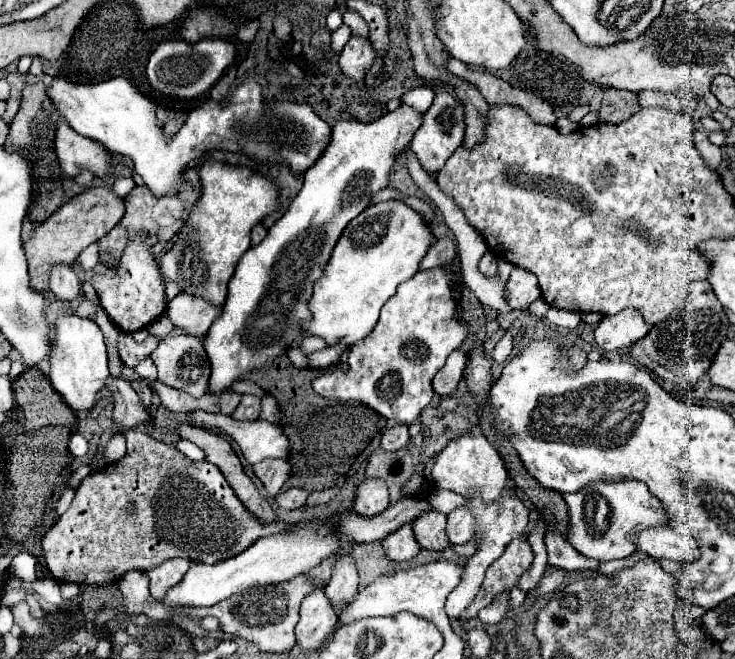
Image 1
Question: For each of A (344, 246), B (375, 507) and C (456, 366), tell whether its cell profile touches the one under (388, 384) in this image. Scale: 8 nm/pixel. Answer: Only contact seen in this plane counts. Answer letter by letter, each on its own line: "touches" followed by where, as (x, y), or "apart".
A: touches (381, 308)
B: apart
C: touches (440, 369)

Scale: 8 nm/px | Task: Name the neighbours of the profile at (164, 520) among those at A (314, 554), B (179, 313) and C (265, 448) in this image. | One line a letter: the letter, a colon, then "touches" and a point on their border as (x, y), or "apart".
A: touches (244, 549)
B: apart
C: apart

